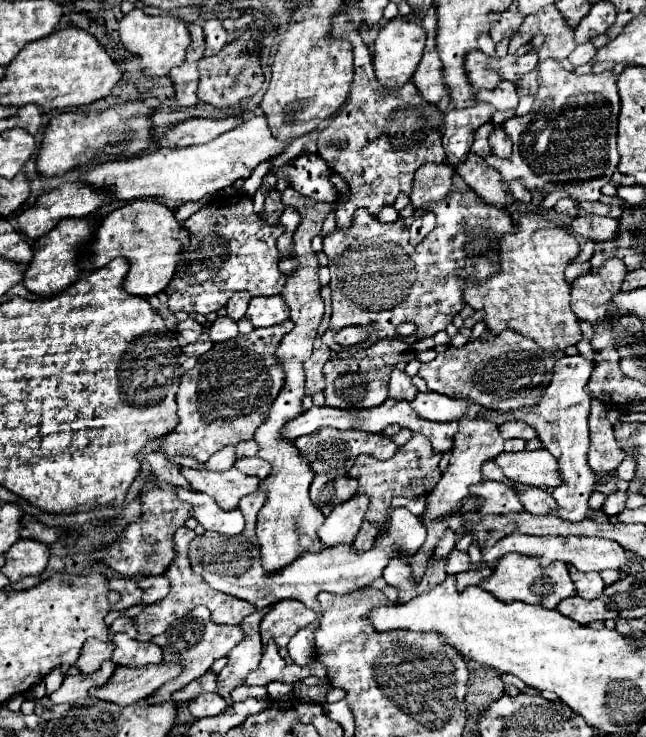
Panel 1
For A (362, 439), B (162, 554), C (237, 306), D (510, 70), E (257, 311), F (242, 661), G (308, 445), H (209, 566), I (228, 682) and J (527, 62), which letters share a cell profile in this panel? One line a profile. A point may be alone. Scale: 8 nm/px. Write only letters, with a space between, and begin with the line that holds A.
A G
B
C
D J
E
F I
H

